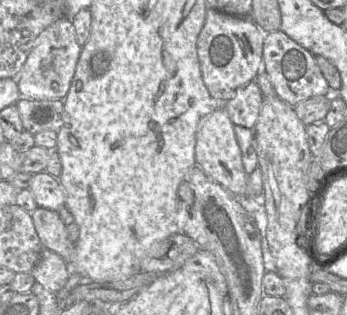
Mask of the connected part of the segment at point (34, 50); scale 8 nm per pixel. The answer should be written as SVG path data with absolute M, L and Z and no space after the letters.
M62 17L44 29L36 38L16 80L22 98L35 100L64 100L82 47L76 39L72 20Z

